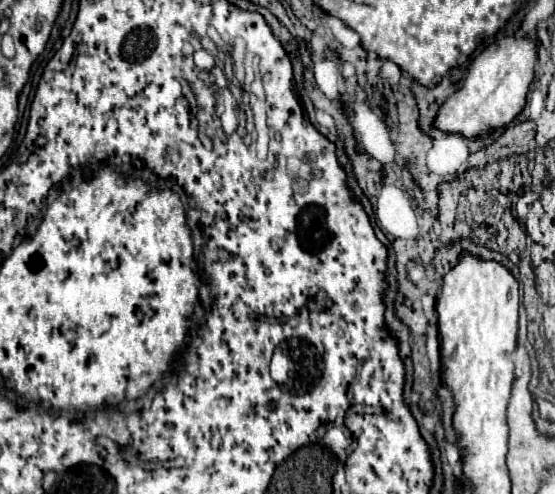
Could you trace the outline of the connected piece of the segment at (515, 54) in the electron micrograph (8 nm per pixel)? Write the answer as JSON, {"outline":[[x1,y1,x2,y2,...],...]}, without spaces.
{"outline":[[532,35,502,37,488,45,472,59,458,89,440,105,434,127,446,133,458,133,466,139,484,139,496,129,510,125,526,105,526,95,534,81,536,51,538,45]]}

